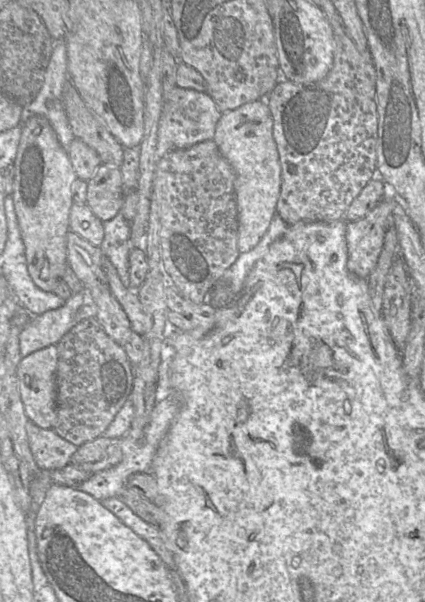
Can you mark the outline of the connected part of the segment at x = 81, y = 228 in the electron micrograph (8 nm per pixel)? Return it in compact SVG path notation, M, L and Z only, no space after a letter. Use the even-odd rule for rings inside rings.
M72 204L69 230L77 233L94 246L101 246L104 239L104 224L87 204Z

